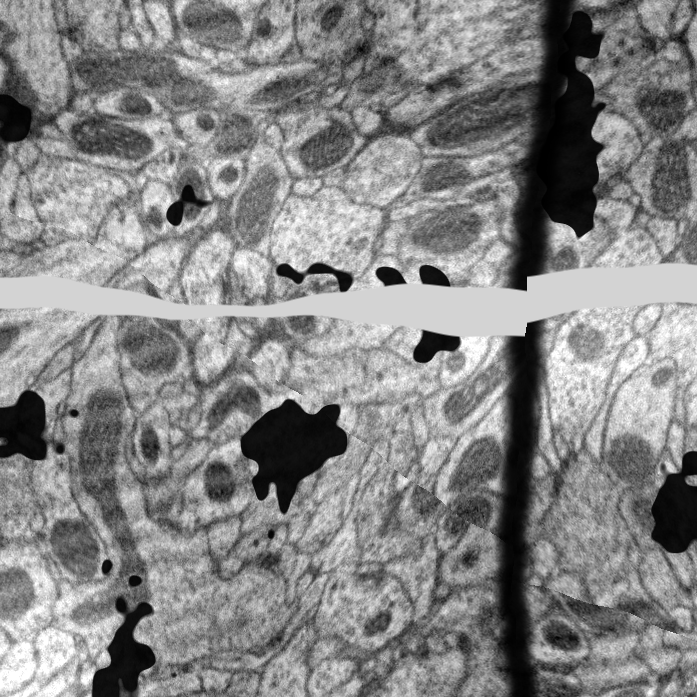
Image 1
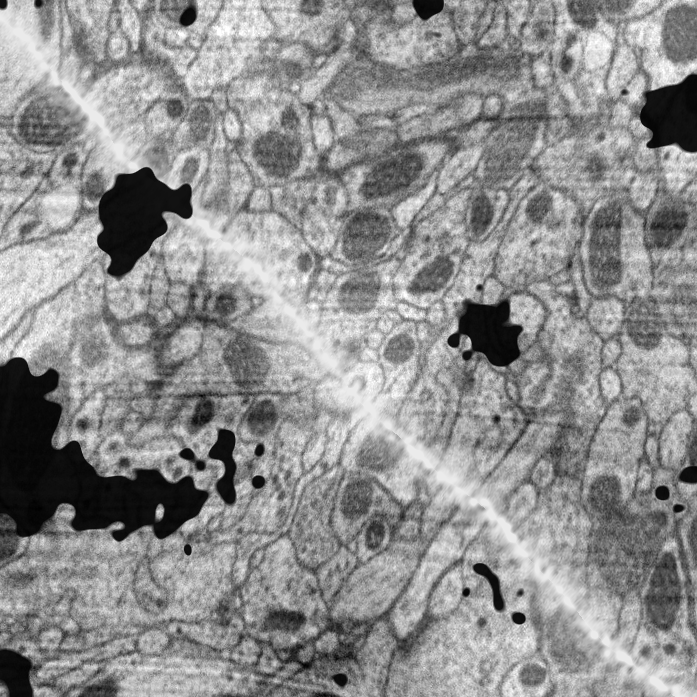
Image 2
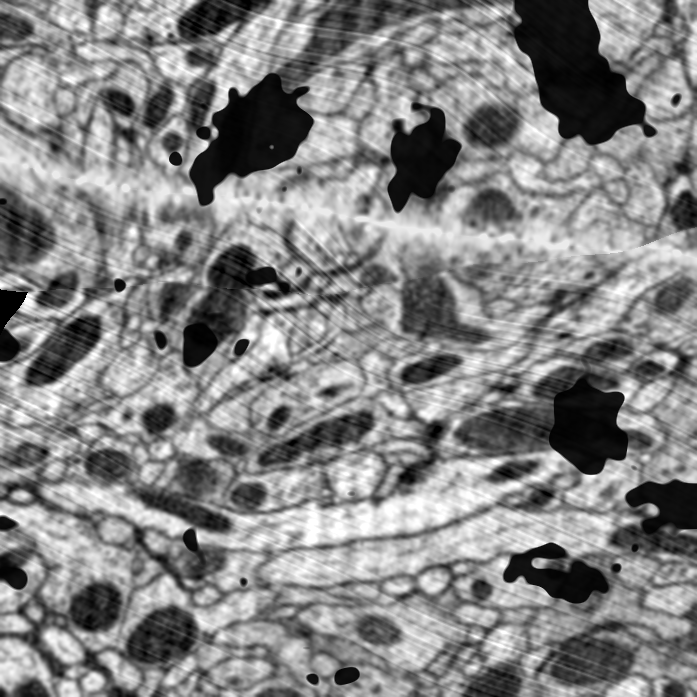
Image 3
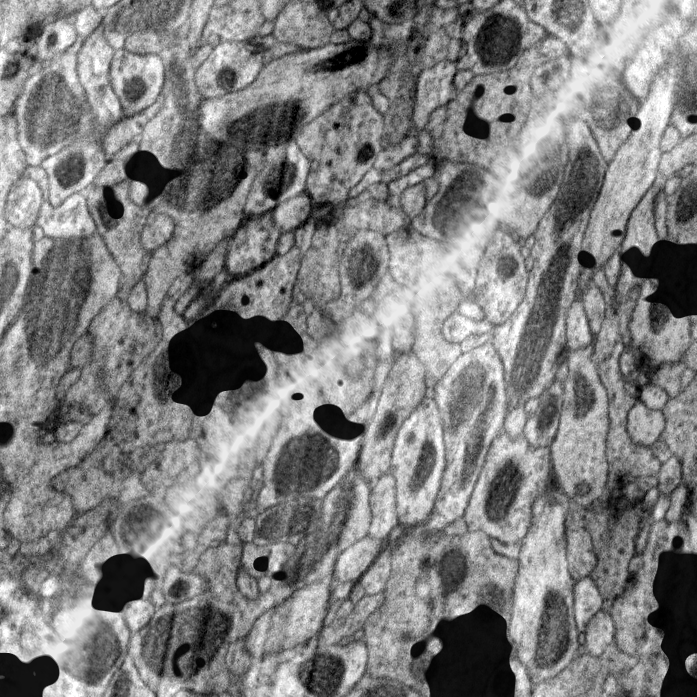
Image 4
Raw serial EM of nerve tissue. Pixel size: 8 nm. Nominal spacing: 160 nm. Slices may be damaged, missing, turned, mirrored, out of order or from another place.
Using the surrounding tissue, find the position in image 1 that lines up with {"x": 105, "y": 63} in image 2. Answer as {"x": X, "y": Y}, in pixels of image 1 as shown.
{"x": 115, "y": 57}

